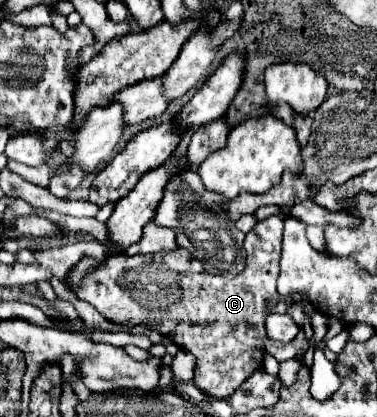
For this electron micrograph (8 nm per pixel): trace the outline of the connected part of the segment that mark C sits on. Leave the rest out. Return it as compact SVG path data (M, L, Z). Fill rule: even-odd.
M269 216L255 224L251 232L245 234L245 270L237 274L233 280L221 280L215 282L215 276L211 276L207 270L203 270L203 264L199 260L189 262L189 270L173 270L173 278L165 280L165 276L159 276L151 282L137 282L131 284L131 280L123 278L123 270L117 270L117 276L111 276L111 258L103 260L101 266L89 274L79 288L75 288L77 298L93 304L101 316L115 324L145 324L149 328L155 328L159 334L167 336L171 342L175 342L181 350L191 352L197 362L193 370L193 384L203 390L211 400L229 400L233 390L247 380L255 372L255 368L263 368L265 358L265 318L273 306L281 300L275 288L277 274L279 274L279 256L281 256L281 236L283 236L283 220L279 216Z

